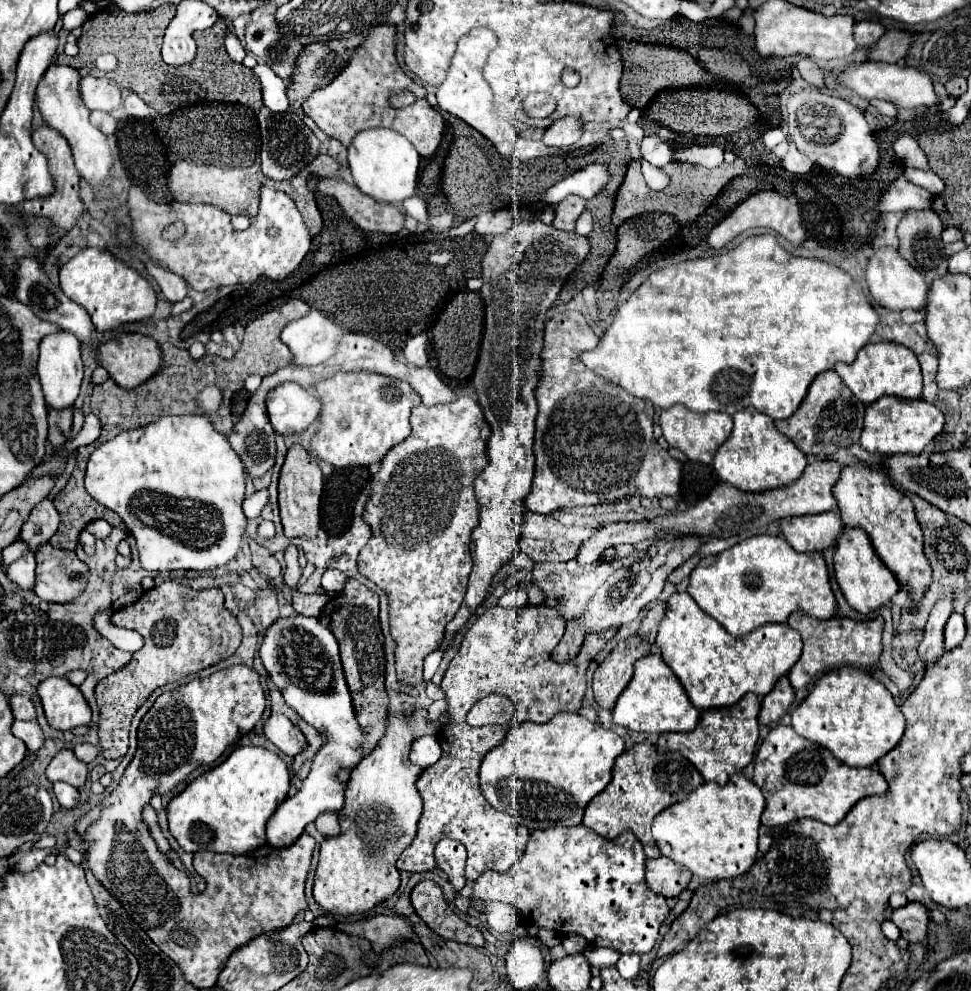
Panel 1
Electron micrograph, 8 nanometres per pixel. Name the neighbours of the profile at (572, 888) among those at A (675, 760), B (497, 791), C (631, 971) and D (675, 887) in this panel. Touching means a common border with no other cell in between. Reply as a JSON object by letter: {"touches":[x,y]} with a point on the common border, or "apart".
{"A":{"touches":[618,836]},"B":{"touches":[556,826]},"C":{"touches":[632,953]},"D":{"touches":[647,883]}}

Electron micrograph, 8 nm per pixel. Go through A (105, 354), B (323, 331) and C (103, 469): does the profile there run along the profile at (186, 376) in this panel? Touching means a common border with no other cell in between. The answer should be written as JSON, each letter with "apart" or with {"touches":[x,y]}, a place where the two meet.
{"A":{"touches":[144,380]},"B":{"touches":[285,326]},"C":{"touches":[184,414]}}

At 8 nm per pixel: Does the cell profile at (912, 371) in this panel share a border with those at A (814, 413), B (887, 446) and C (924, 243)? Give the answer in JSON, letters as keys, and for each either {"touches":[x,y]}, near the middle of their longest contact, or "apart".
{"A":{"touches":[849,387]},"B":{"touches":[893,396]},"C":"apart"}

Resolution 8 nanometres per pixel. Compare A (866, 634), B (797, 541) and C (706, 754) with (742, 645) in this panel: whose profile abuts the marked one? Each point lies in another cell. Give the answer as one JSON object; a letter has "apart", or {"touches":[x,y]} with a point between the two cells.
{"A":{"touches":[802,645]},"B":"apart","C":{"touches":[735,703]}}

